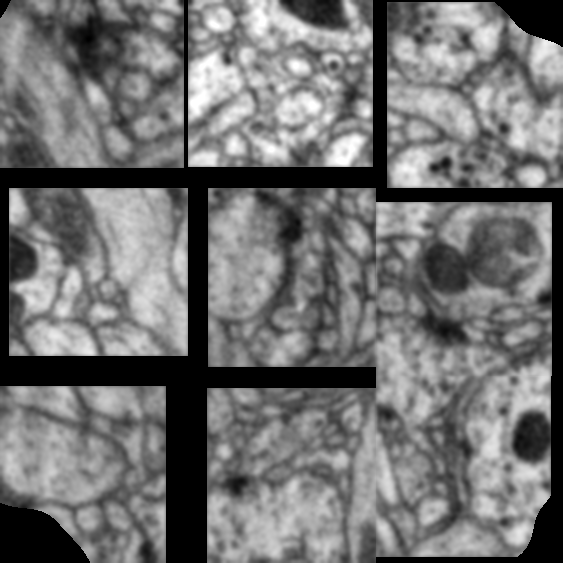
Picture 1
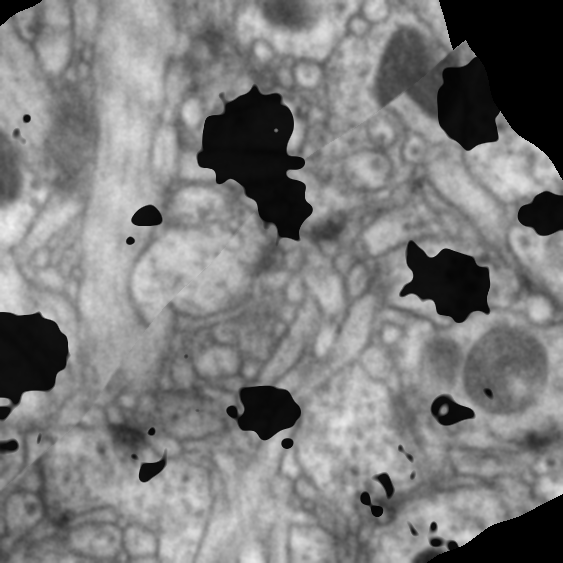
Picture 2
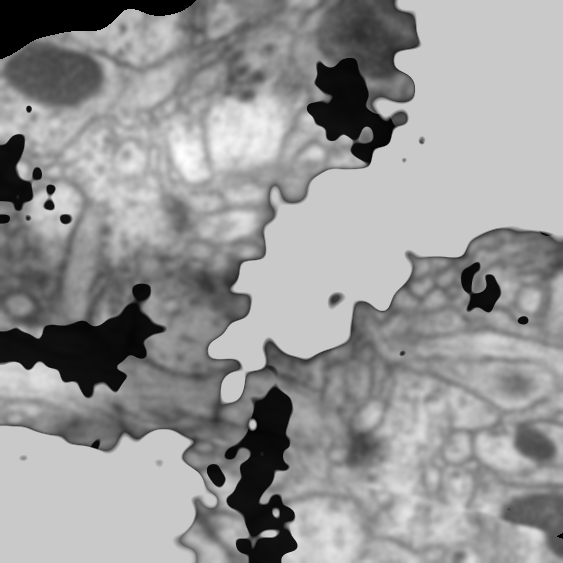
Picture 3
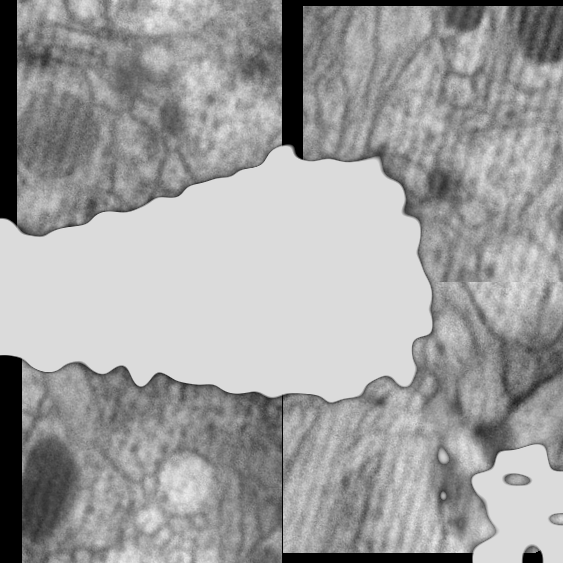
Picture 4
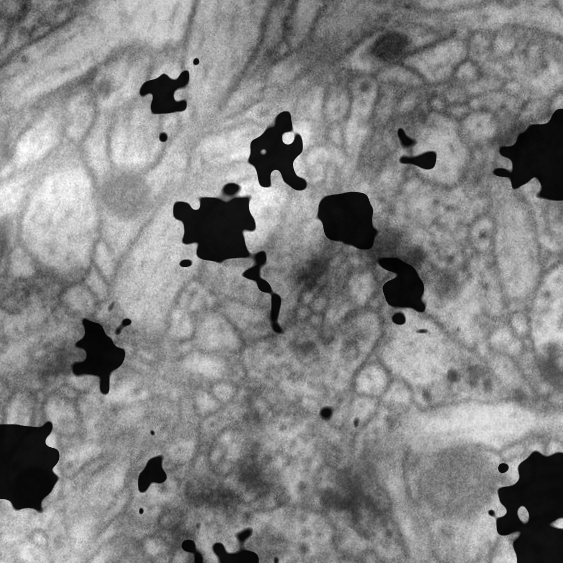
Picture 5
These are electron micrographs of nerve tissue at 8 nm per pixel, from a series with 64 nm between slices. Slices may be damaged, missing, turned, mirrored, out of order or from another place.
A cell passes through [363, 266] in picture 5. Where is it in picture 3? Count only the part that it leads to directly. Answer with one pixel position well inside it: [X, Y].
[230, 224]

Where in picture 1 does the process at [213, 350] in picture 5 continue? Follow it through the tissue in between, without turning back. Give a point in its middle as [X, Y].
[279, 350]

